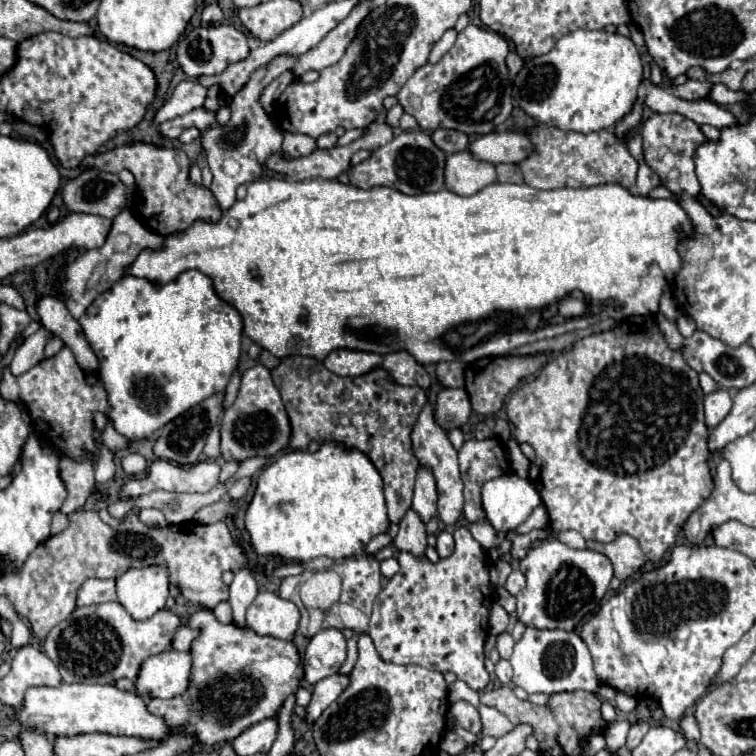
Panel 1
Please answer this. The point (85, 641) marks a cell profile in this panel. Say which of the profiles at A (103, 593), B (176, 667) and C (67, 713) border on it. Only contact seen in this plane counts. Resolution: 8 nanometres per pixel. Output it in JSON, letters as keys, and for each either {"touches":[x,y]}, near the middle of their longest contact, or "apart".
{"A":{"touches":[96,603]},"B":{"touches":[147,658]},"C":{"touches":[88,683]}}

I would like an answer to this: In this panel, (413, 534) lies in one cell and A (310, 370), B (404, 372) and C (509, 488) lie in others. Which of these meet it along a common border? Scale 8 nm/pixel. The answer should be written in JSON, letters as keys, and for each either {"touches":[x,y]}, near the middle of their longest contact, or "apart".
{"A":{"touches":[403,516]},"B":"apart","C":"apart"}

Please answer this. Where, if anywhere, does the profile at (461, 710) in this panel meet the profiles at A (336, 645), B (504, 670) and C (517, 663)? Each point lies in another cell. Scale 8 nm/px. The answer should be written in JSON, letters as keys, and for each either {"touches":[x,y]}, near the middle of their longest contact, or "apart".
{"A":"apart","B":"apart","C":"apart"}

